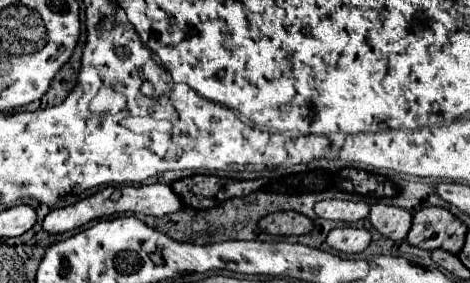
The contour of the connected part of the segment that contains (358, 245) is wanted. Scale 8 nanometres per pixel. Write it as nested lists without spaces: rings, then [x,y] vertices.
[[[337,227],[327,235],[327,245],[341,253],[361,253],[371,243],[371,233],[359,227]]]

